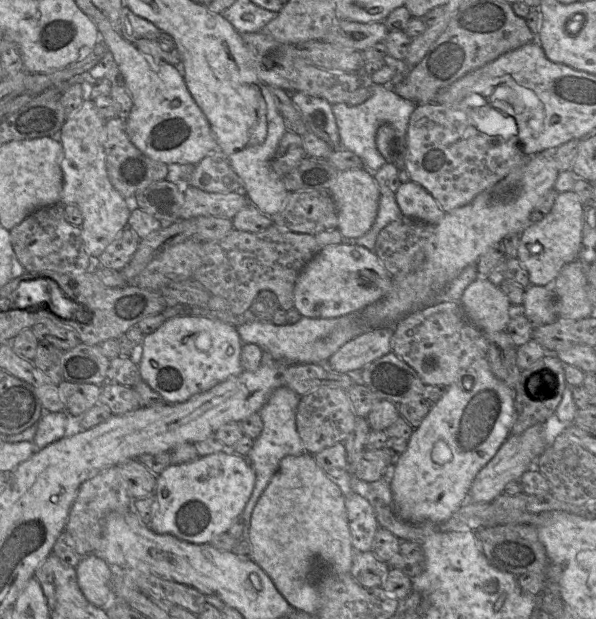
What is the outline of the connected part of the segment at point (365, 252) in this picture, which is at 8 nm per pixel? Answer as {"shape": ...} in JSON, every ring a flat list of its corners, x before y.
{"shape":[[329,245,303,268,294,286,294,308,309,318,336,318,359,313,384,298,394,277,381,263,375,251,360,245]]}

